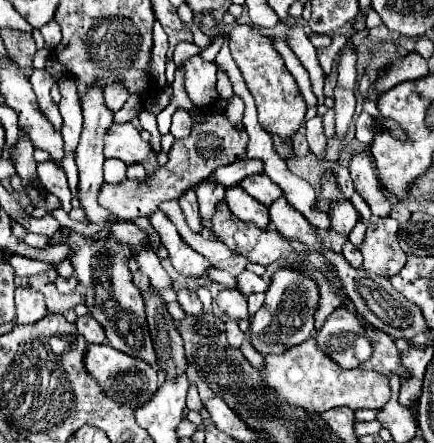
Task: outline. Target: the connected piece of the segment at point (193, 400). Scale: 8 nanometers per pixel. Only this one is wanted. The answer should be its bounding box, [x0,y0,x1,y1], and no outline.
[187,383,203,413]

